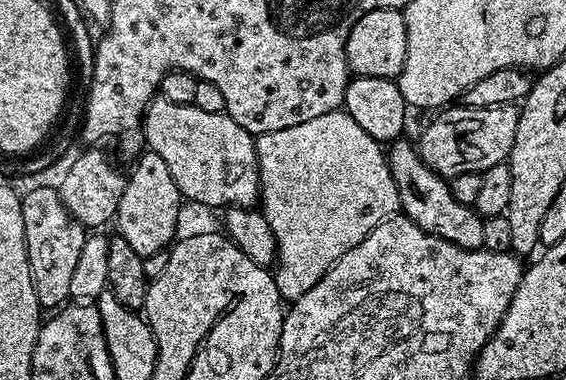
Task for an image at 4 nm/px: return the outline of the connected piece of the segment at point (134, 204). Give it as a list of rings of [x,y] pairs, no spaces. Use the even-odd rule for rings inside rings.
[[[149,151],[143,152],[133,165],[134,170],[126,177],[116,226],[118,225],[117,232],[120,236],[128,239],[128,244],[144,258],[156,251],[166,249],[175,240],[174,232],[178,229],[180,194],[172,179],[172,171],[168,171],[160,155]]]

